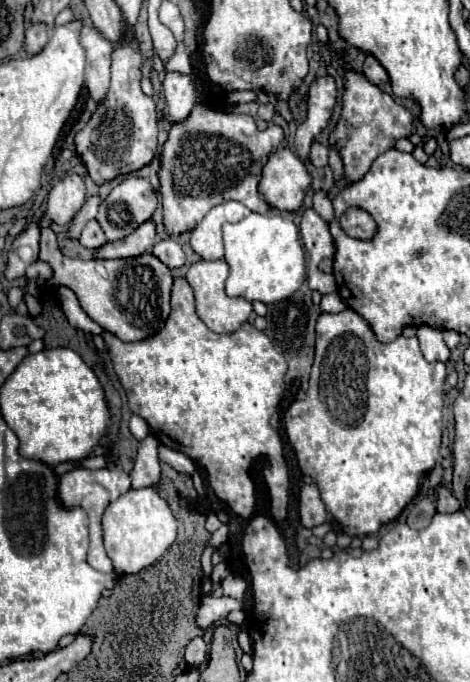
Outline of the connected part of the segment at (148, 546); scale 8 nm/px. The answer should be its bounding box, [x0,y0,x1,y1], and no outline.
[102,487,176,575]

